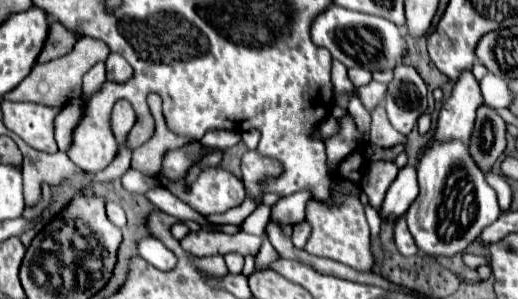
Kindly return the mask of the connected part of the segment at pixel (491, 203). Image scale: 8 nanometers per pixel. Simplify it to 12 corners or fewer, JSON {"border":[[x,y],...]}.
{"border":[[467,144],[419,160],[405,220],[421,258],[455,256],[501,214]]}

